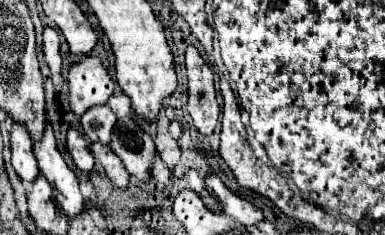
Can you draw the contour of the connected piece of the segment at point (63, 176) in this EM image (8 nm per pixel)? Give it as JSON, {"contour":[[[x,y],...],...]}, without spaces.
{"contour":[[[49,117],[45,121],[43,137],[33,143],[33,153],[35,153],[37,161],[39,161],[41,173],[45,173],[47,181],[51,181],[51,185],[55,189],[57,203],[65,209],[65,213],[71,211],[69,219],[73,219],[75,215],[79,215],[81,205],[85,201],[83,195],[81,195],[81,191],[79,191],[79,179],[67,167],[63,155],[57,149],[57,141],[55,141]]]}

